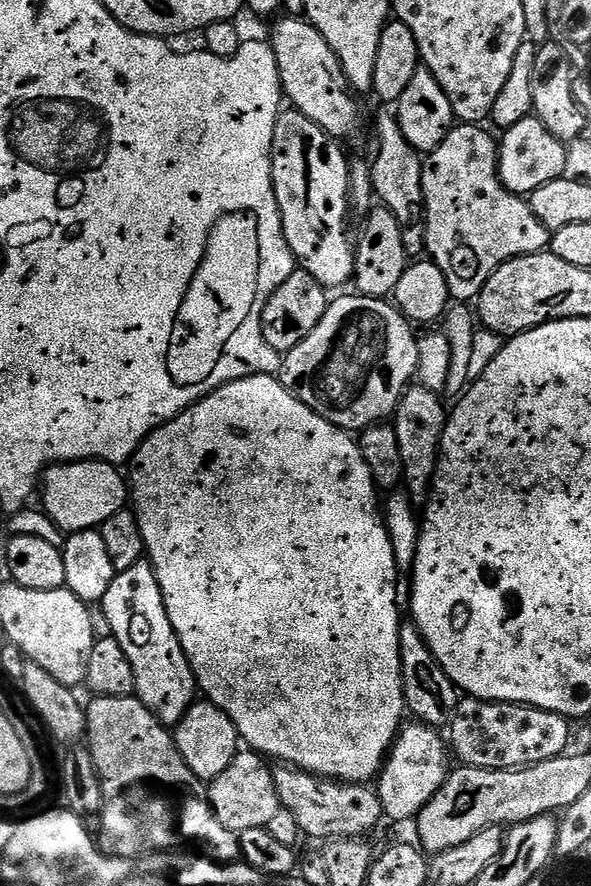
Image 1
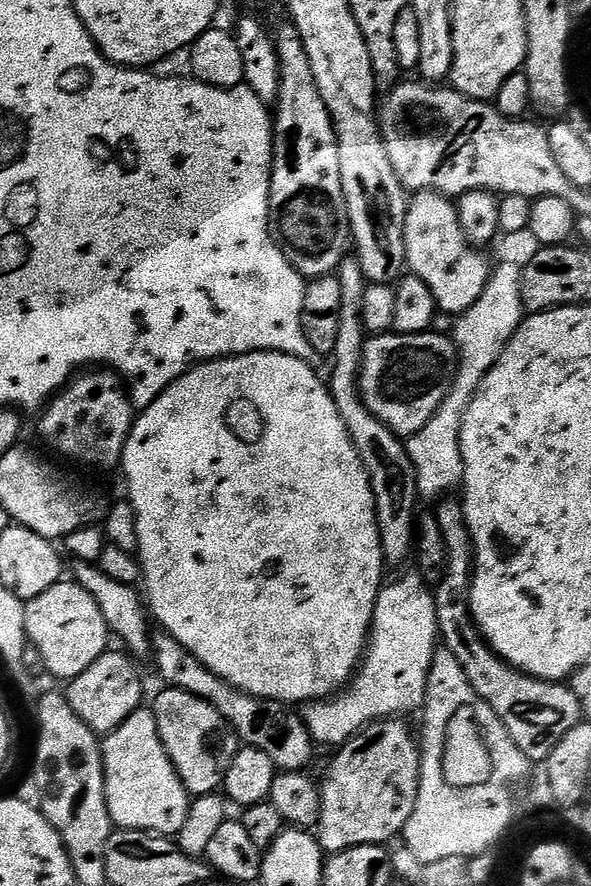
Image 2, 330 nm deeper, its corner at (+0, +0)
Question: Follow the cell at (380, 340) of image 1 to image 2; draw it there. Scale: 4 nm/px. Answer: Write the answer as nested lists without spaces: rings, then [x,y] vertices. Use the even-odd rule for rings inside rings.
[[[398,331],[369,335],[364,342],[360,363],[360,396],[364,405],[401,438],[412,436],[442,406],[446,394],[452,391],[456,377],[458,349],[447,335],[434,332],[402,334]]]

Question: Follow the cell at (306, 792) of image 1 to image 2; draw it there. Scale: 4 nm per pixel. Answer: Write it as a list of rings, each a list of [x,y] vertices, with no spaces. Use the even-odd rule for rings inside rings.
[[[156,630],[151,633],[151,659],[156,659],[156,668],[165,681],[165,685],[173,688],[181,688],[214,706],[222,718],[232,725],[236,731],[241,745],[262,750],[267,754],[270,762],[274,762],[277,770],[282,772],[303,772],[312,760],[312,748],[314,741],[310,730],[304,725],[303,715],[293,710],[289,705],[281,704],[278,700],[267,700],[261,696],[252,696],[248,692],[242,692],[230,682],[218,678],[182,642],[177,640],[163,630]]]

